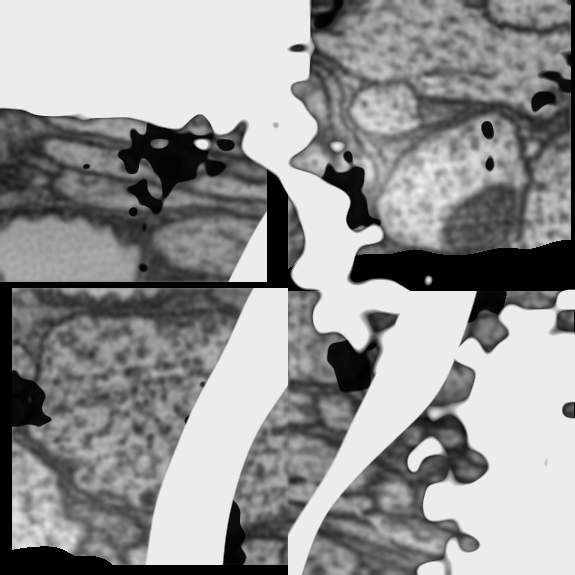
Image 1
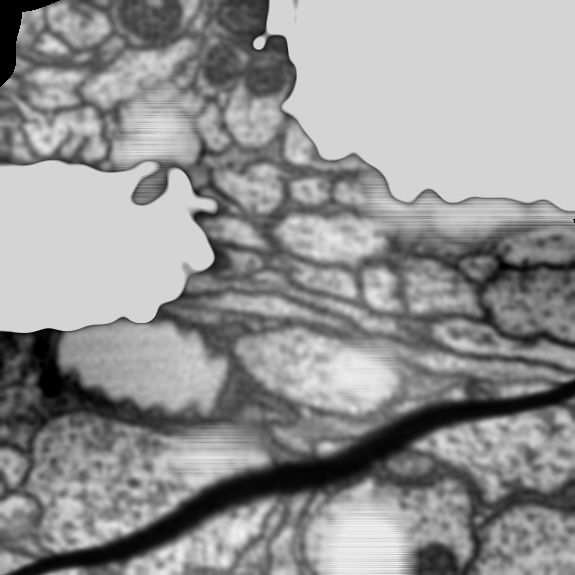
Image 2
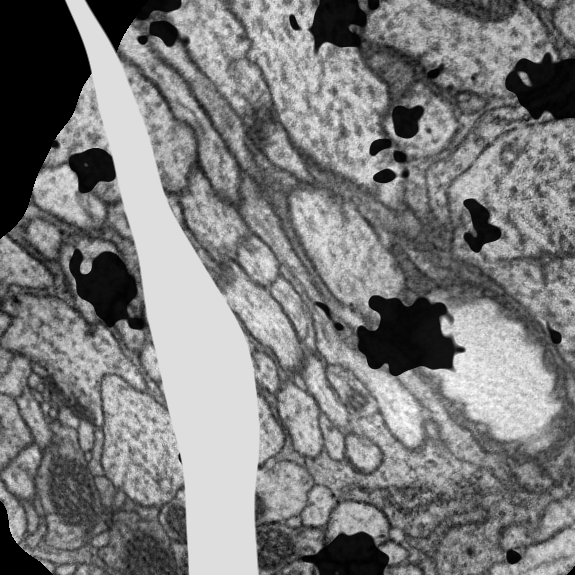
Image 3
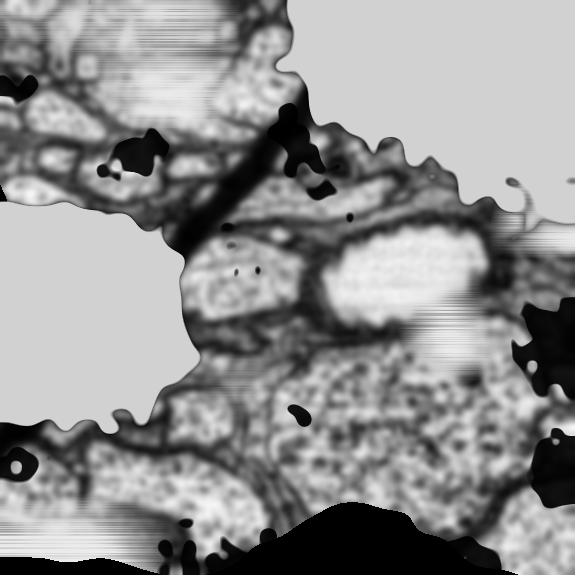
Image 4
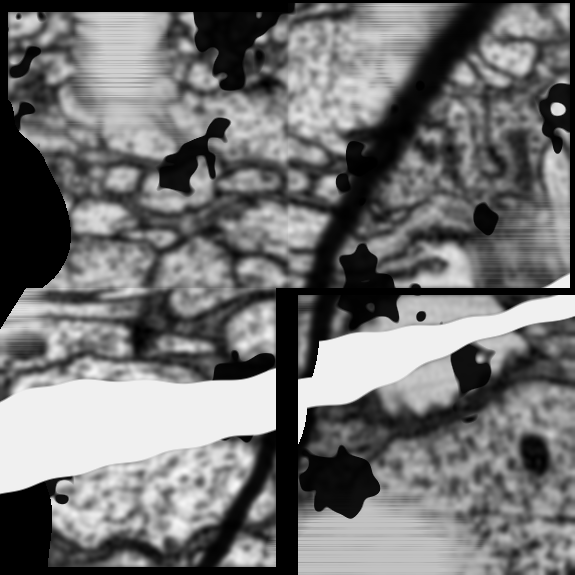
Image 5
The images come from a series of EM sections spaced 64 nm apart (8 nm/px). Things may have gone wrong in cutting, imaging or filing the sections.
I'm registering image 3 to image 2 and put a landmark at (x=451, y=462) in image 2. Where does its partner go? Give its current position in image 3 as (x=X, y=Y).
(x=352, y=54)

